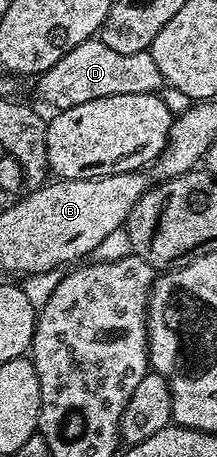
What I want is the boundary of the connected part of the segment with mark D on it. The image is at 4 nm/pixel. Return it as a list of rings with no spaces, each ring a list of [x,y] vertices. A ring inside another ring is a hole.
[[[94,38],[75,46],[51,70],[40,73],[35,83],[38,96],[56,111],[61,111],[115,94],[155,94],[161,90],[164,80],[154,56],[147,50],[121,54],[108,48],[101,39]]]

